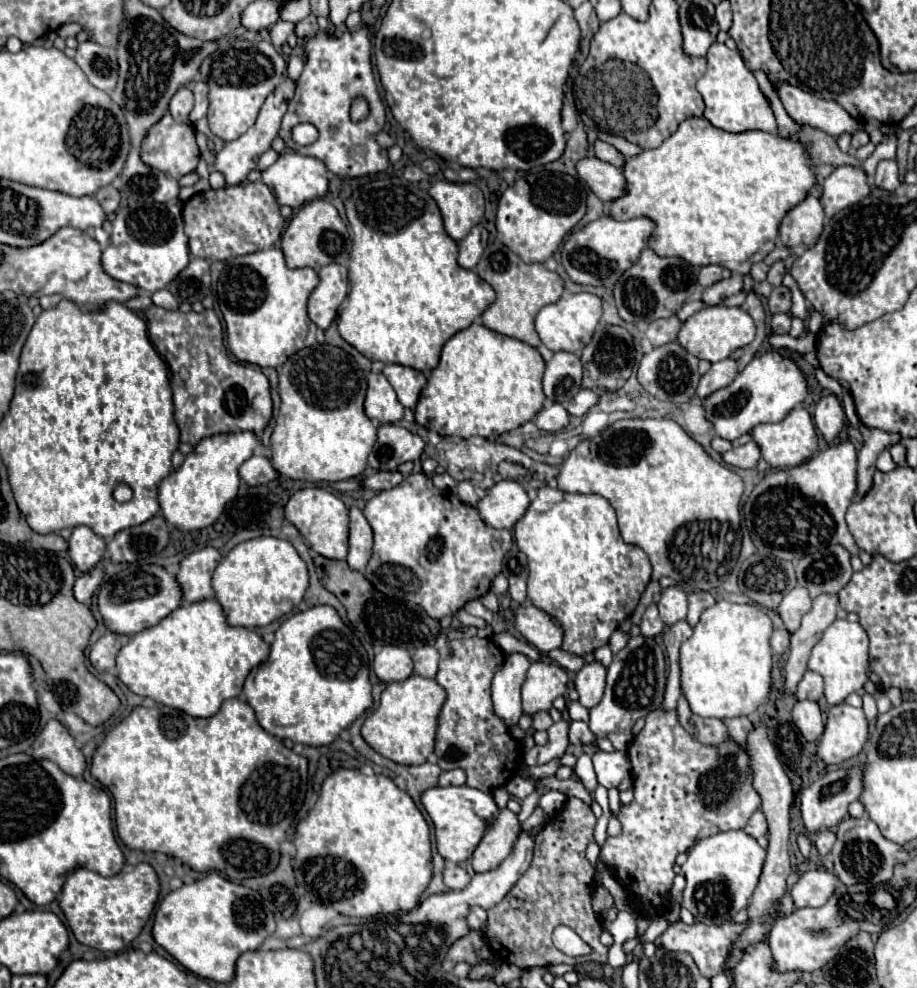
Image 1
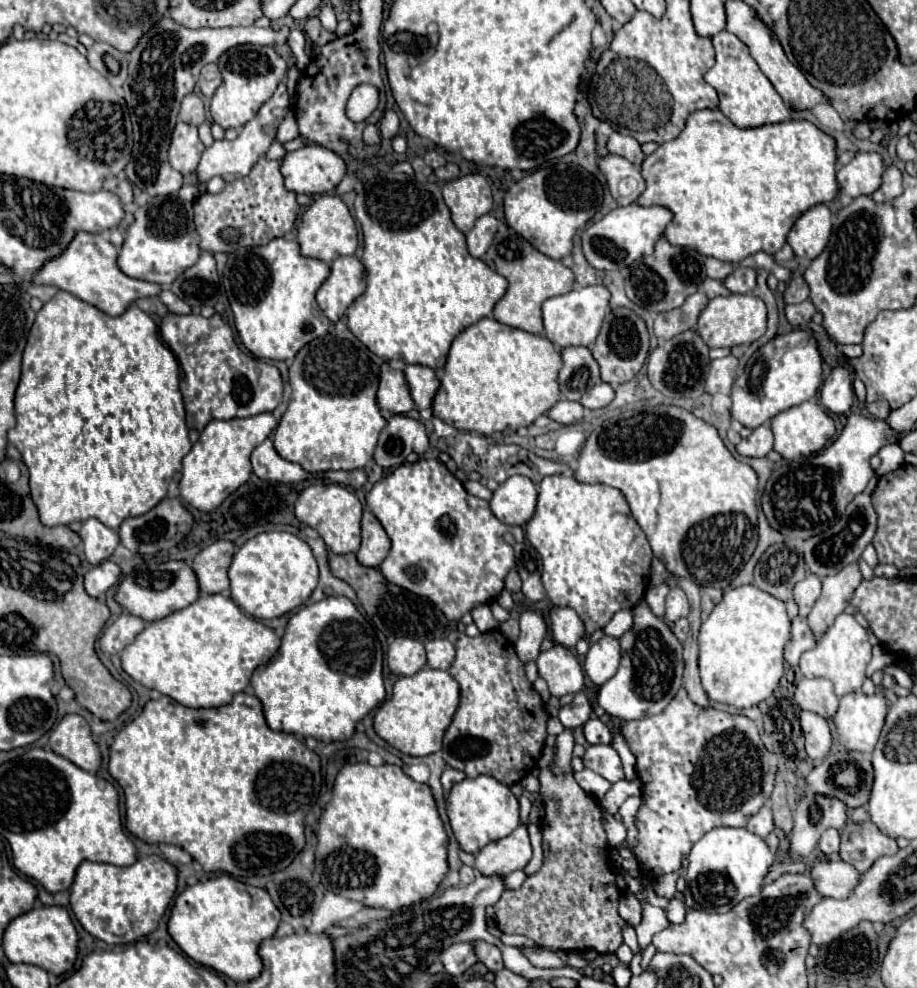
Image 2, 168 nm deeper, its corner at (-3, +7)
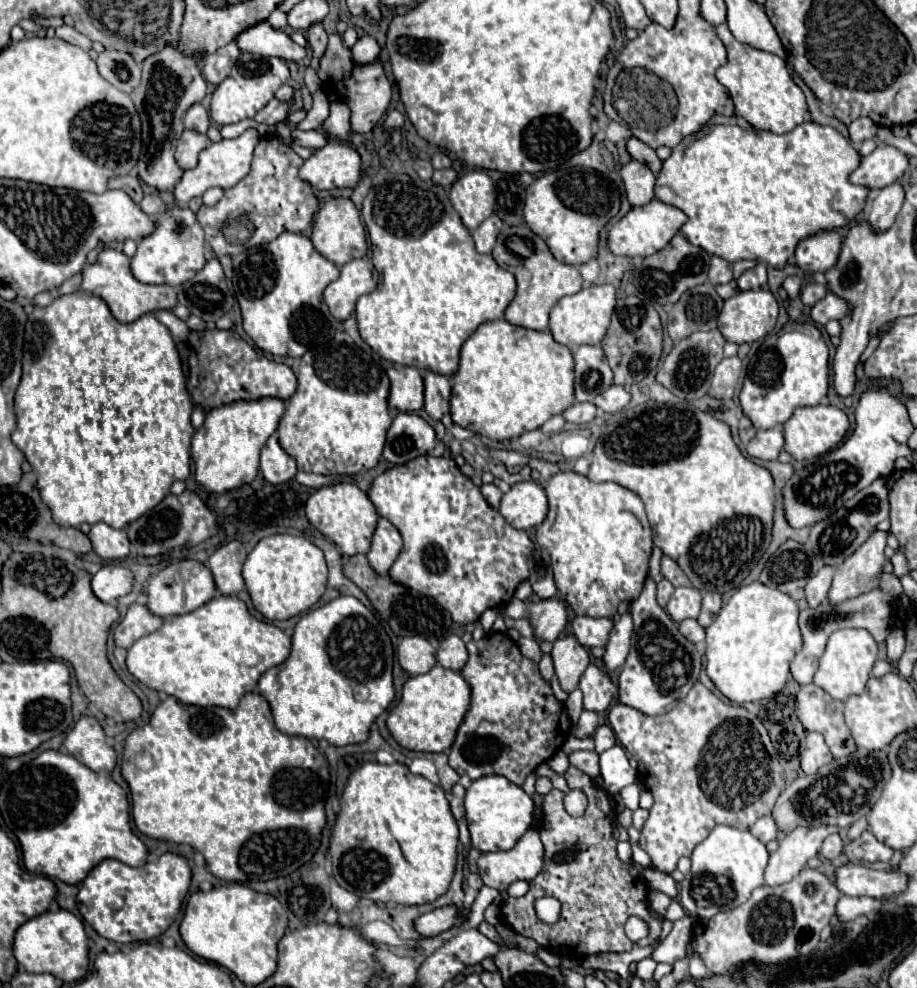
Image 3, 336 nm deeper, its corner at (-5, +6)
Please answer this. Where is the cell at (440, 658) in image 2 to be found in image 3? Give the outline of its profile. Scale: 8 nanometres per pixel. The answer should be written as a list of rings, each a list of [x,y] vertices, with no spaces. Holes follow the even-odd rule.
[[[447,636],[437,648],[437,662],[447,670],[461,672],[467,658],[467,648],[459,636]]]

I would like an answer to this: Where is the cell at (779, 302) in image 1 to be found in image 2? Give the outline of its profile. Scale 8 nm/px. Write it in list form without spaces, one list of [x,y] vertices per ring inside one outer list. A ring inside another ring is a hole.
[[[795,273],[791,277],[791,281],[787,283],[787,291],[783,293],[783,299],[785,299],[785,303],[801,303],[801,301],[809,299],[807,281],[799,273]]]

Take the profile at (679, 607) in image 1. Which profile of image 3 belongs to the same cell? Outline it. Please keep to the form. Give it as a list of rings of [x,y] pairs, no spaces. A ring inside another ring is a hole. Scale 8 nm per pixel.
[[[685,586],[675,588],[673,596],[667,602],[667,614],[675,622],[681,622],[685,618],[697,618],[699,608],[701,608],[701,592],[695,588],[685,588]]]

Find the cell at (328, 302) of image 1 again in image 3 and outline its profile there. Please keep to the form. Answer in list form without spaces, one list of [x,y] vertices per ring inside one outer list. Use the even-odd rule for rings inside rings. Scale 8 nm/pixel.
[[[363,258],[347,262],[339,272],[339,278],[325,288],[323,300],[333,318],[347,320],[355,310],[357,298],[369,294],[377,286],[377,280],[373,276],[371,262]]]

